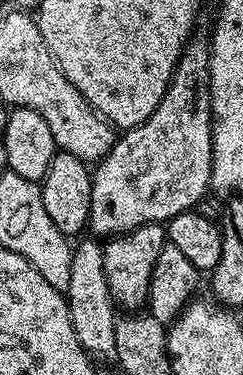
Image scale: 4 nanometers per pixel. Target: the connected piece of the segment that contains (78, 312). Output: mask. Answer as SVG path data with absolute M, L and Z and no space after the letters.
M92 237L75 244L72 255L71 278L66 290L69 303L69 315L72 319L73 330L84 350L91 356L96 355L109 359L116 359L115 323L116 306L108 291L107 276L104 275L104 259L102 245Z

